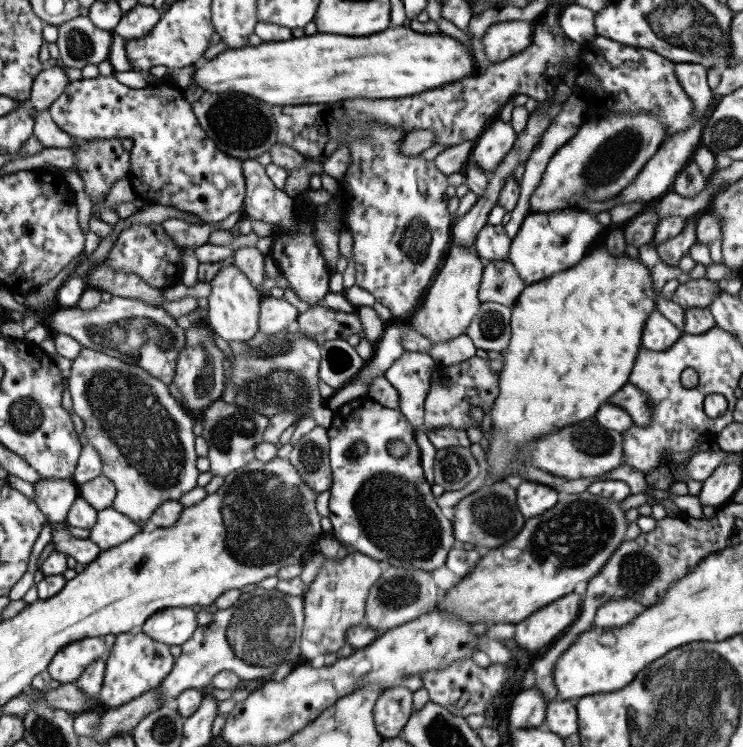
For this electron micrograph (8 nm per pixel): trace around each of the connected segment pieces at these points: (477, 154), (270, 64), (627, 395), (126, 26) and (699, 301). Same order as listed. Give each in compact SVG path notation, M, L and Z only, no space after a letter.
M496 118L475 139L470 158L477 168L489 175L495 166L499 166L503 156L508 154L515 137L511 124Z
M387 28L379 34L370 34L369 36L363 36L363 38L349 38L349 36L341 36L338 34L325 34L315 33L312 35L303 35L296 38L283 39L277 42L265 42L265 44L259 43L259 46L245 46L245 48L237 48L235 50L221 51L211 59L207 59L206 62L196 70L193 71L191 76L191 84L199 85L201 89L209 91L211 93L221 93L225 91L241 92L243 94L251 94L251 96L267 103L268 105L277 106L297 106L307 104L333 104L333 102L340 102L347 98L371 98L371 100L382 98L399 98L413 96L414 94L421 94L425 90L433 90L433 88L439 88L439 86L445 86L447 82L459 82L462 78L473 77L478 74L475 68L475 61L473 60L473 54L471 50L461 44L457 38L445 35L445 33L437 30L435 33L419 33L409 30L409 28Z
M626 383L609 397L608 402L611 402L611 405L621 408L635 425L641 426L648 422L649 400L647 400L647 397L649 397L647 392Z
M137 4L122 14L112 32L125 40L143 38L144 34L149 33L157 21L159 21L159 14L155 8Z
M705 277L690 279L675 288L671 300L684 309L705 308L711 304L713 296L721 291L722 288L719 288L716 281L707 280Z

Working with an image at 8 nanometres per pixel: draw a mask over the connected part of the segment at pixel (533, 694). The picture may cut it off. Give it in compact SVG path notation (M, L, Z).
M531 687L513 697L509 707L511 728L536 728L543 726L547 702L539 690Z

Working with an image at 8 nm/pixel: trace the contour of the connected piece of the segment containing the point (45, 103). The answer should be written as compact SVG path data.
M61 66L43 68L31 83L31 91L26 100L35 111L45 110L63 92L69 80Z

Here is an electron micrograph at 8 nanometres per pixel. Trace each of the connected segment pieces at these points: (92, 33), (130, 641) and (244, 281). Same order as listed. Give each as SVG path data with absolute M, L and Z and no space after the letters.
M77 16L58 26L55 44L58 60L66 67L81 69L108 59L112 32L97 28L87 17Z
M139 629L116 635L105 657L103 680L97 694L102 710L115 709L155 688L169 674L174 663L166 644L149 638Z
M224 259L219 263L221 263L219 272L209 282L211 290L206 297L208 304L206 324L224 341L245 342L258 331L259 302L263 297L231 259Z

